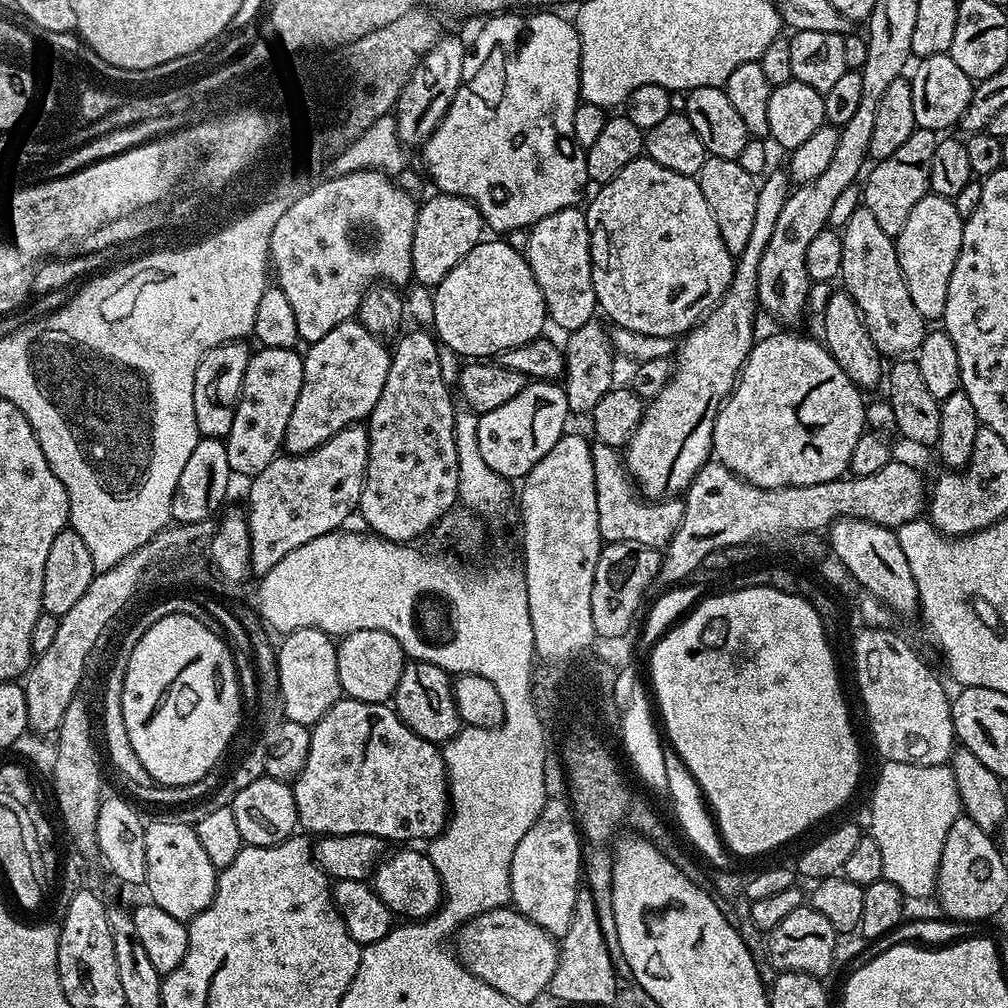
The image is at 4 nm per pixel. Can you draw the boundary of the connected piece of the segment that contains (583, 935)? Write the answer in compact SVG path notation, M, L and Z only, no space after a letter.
M587 886L578 890L578 898L574 902L574 914L570 918L570 930L559 941L560 962L554 972L554 978L548 984L548 992L567 1004L608 1004L617 999L618 979L615 966L612 964L610 950L603 938L602 926L598 922L598 910L594 906L594 898Z

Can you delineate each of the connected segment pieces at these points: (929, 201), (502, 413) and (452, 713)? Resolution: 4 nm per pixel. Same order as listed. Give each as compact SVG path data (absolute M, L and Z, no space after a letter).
M929 194L920 199L914 210L910 210L906 226L902 226L900 235L895 237L906 290L910 290L910 298L926 322L939 321L944 315L950 274L954 274L954 266L962 250L963 233L964 219L958 214L955 203L949 197Z
M538 380L528 383L520 394L514 394L514 398L510 398L510 402L498 406L498 410L481 412L479 417L478 450L482 454L482 459L486 466L490 466L490 470L494 470L494 474L502 474L510 482L516 482L527 476L534 465L542 462L542 458L546 458L550 450L554 450L558 438L565 435L567 428L564 427L568 424L570 413L563 387L551 380Z
M409 659L402 670L402 678L398 678L398 686L394 697L394 707L402 718L402 722L406 722L406 726L410 726L410 730L414 730L414 734L418 734L427 740L433 742L451 740L462 727L458 706L454 702L454 694L452 693L453 683L453 677L439 663L431 660Z

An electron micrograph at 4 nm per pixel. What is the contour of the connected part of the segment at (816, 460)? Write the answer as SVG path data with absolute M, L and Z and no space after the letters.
M796 330L780 331L784 332L776 332L773 336L761 335L753 343L732 395L725 400L716 415L712 456L734 475L756 487L804 488L841 479L848 472L854 445L866 430L866 400L860 397L863 396L861 389L850 382L850 378L846 378L846 370L834 362L819 339L799 336L792 332Z

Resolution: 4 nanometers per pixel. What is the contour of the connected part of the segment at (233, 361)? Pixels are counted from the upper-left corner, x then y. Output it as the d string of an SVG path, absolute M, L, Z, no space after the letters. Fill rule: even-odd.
M232 340L228 344L214 346L202 354L198 370L194 370L194 422L198 422L201 437L224 440L230 434L230 426L234 426L234 410L242 394L242 378L252 357L246 344Z

